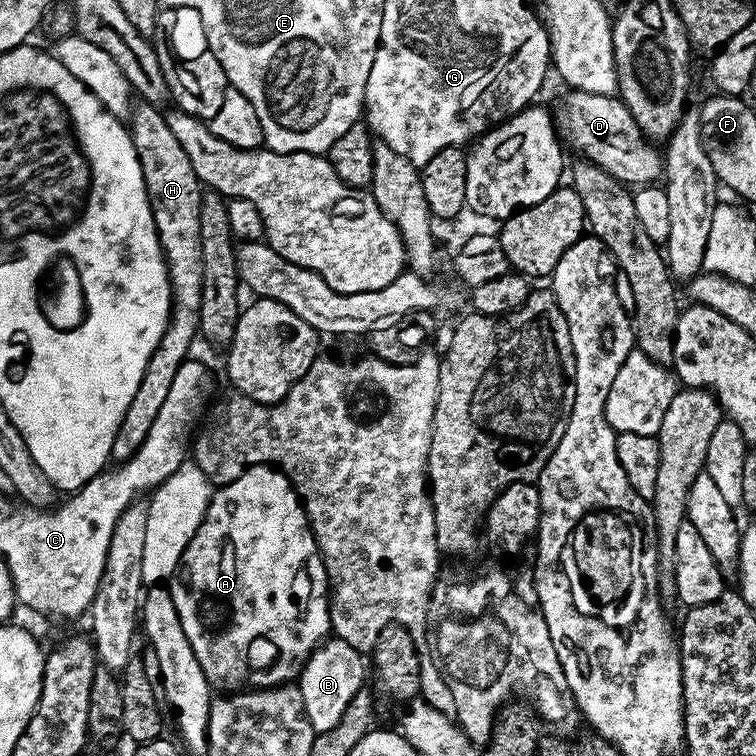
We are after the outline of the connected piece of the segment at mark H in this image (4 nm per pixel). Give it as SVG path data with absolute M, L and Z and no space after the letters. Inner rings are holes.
M137 103L130 117L130 131L138 162L142 166L142 178L146 182L158 242L168 267L172 313L168 315L168 325L154 354L150 354L150 362L146 362L142 382L138 382L138 390L126 409L126 418L122 418L118 434L114 434L111 459L116 462L130 459L138 446L146 442L146 434L150 434L150 426L154 426L154 418L158 418L158 410L162 410L166 402L170 386L178 374L178 366L189 359L192 339L197 339L200 331L202 306L202 238L198 223L202 191L200 179L194 174L194 166L190 166L190 158L186 158L186 150L182 150L178 138L174 138L167 115L157 105Z

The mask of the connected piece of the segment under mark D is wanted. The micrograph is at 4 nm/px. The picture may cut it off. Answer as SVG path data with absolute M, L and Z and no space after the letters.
M568 90L565 91L564 101L561 102L558 114L556 113L556 126L561 139L580 151L585 159L592 164L606 169L611 176L619 182L628 186L646 186L657 183L663 177L663 155L653 143L650 143L647 136L630 114L621 99L614 96L604 96Z

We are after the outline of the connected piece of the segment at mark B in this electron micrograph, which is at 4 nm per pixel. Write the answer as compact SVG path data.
M337 638L325 639L305 660L298 685L305 703L306 718L315 733L338 726L338 718L342 718L342 714L346 714L346 706L350 706L350 698L354 698L354 694L365 687L364 662L365 657L358 650Z

